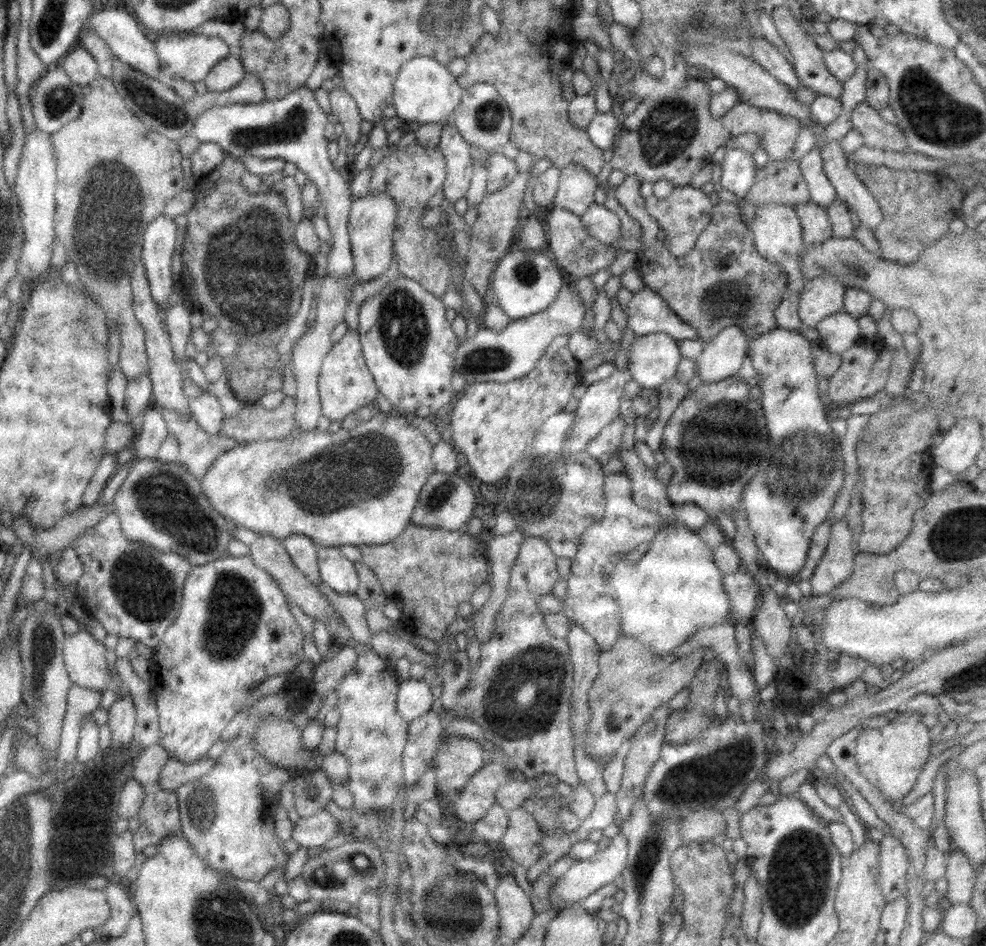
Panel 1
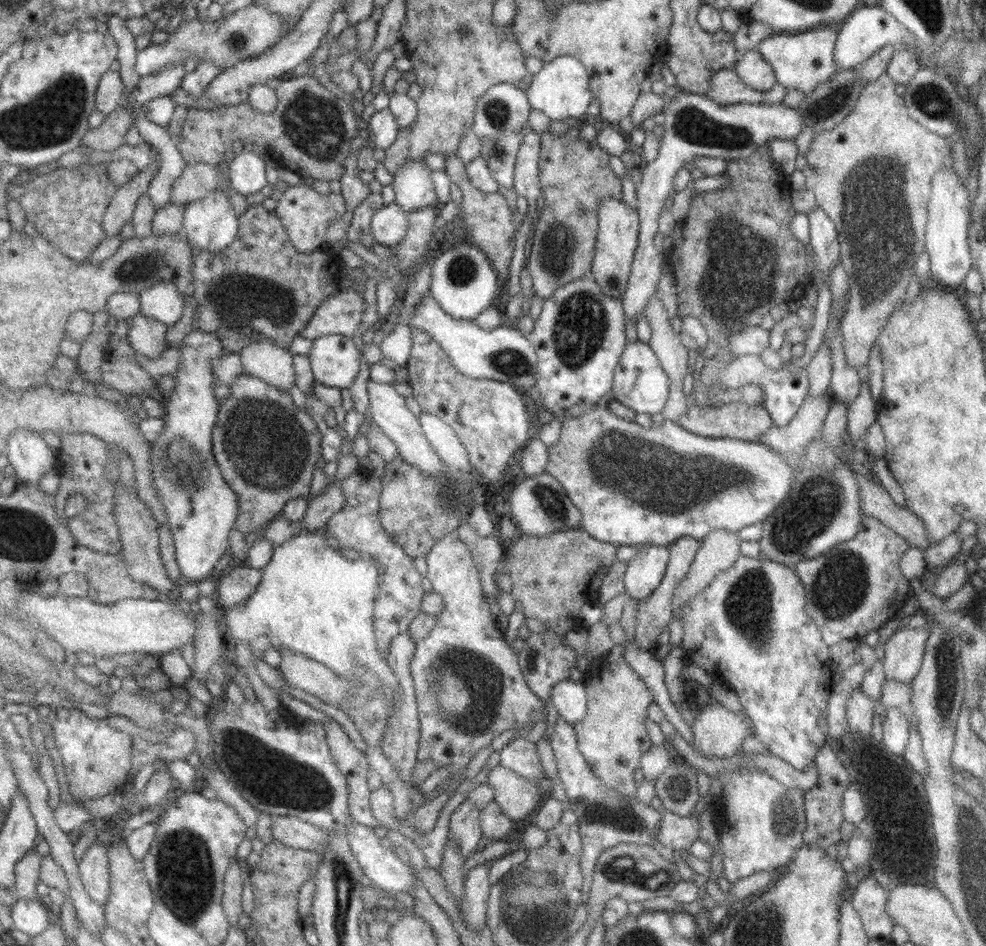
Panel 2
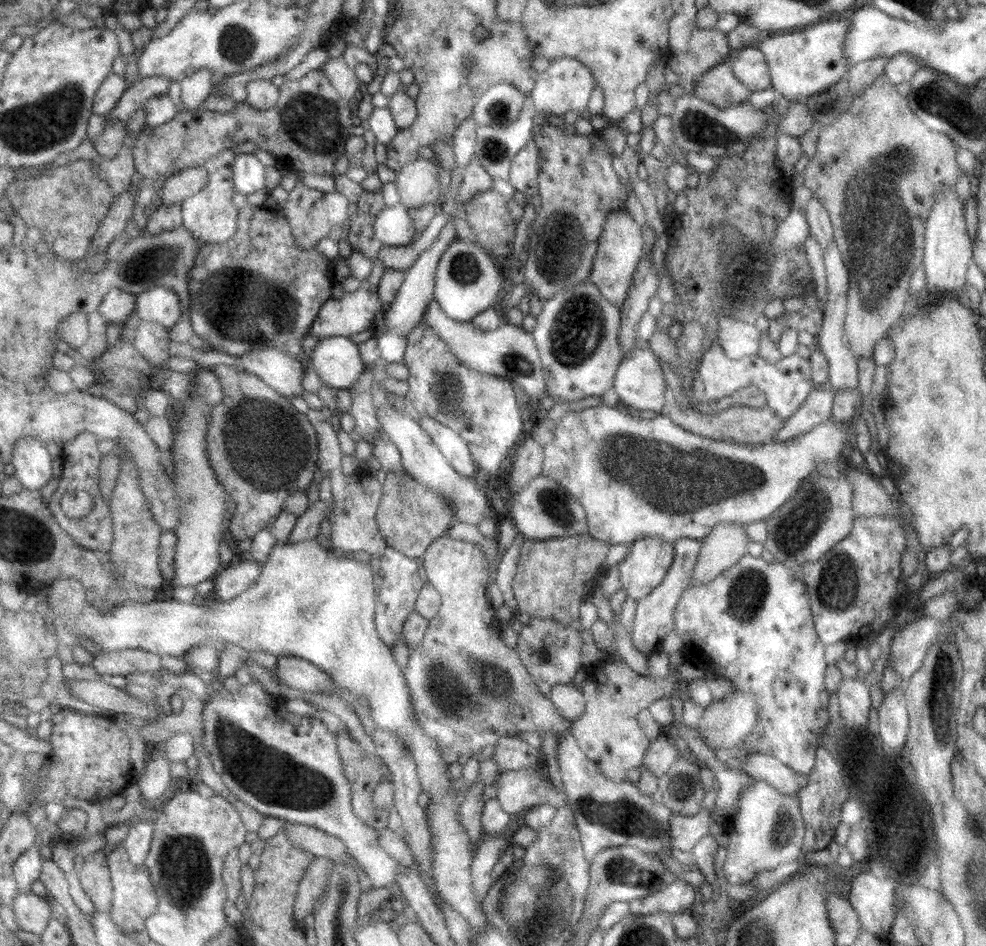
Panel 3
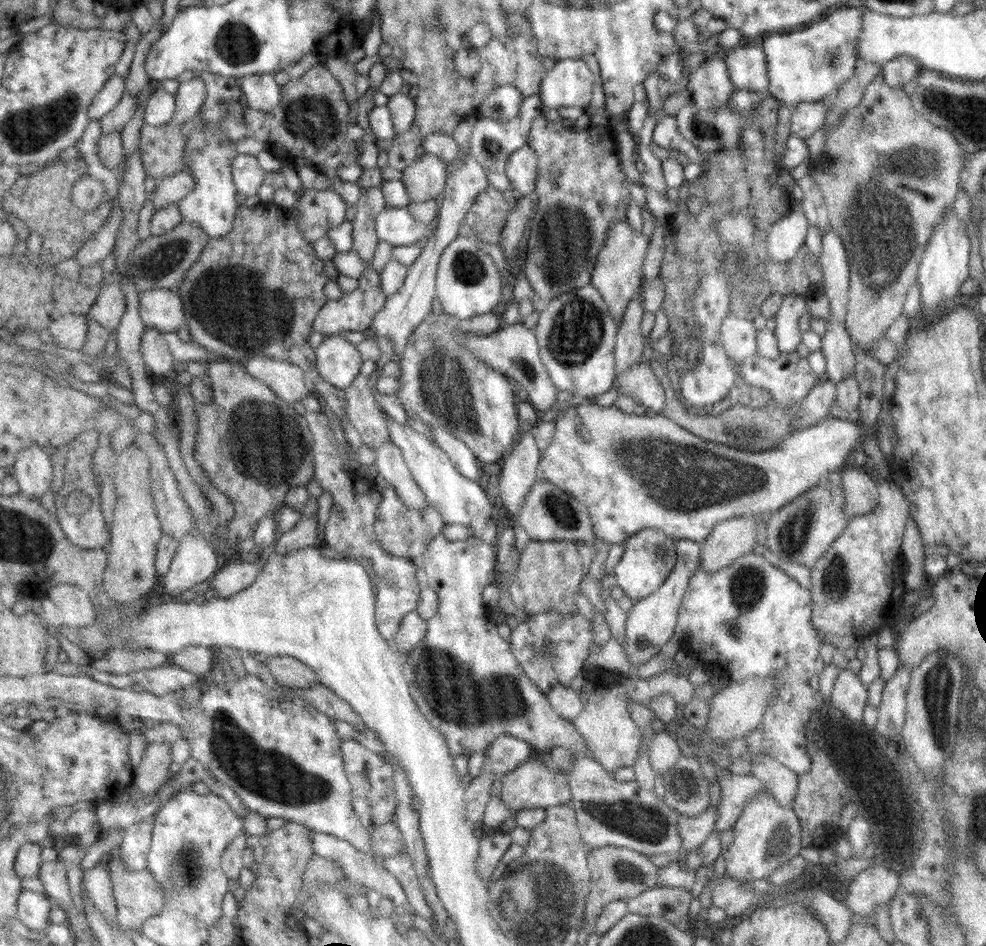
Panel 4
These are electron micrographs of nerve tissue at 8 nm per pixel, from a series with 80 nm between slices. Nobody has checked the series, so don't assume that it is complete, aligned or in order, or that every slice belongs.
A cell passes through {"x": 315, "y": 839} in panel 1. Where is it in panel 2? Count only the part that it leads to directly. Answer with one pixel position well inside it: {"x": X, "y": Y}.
{"x": 677, "y": 833}

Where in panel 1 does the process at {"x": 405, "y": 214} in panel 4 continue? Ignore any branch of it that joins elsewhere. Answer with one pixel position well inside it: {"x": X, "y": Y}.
{"x": 601, "y": 225}

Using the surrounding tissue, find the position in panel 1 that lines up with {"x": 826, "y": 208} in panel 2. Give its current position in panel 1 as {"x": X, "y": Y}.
{"x": 159, "y": 208}

